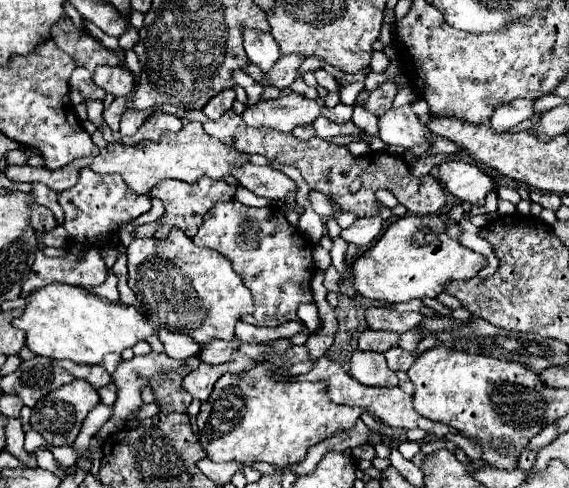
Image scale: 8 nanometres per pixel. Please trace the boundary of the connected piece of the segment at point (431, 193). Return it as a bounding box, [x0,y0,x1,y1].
[204,110,446,216]

